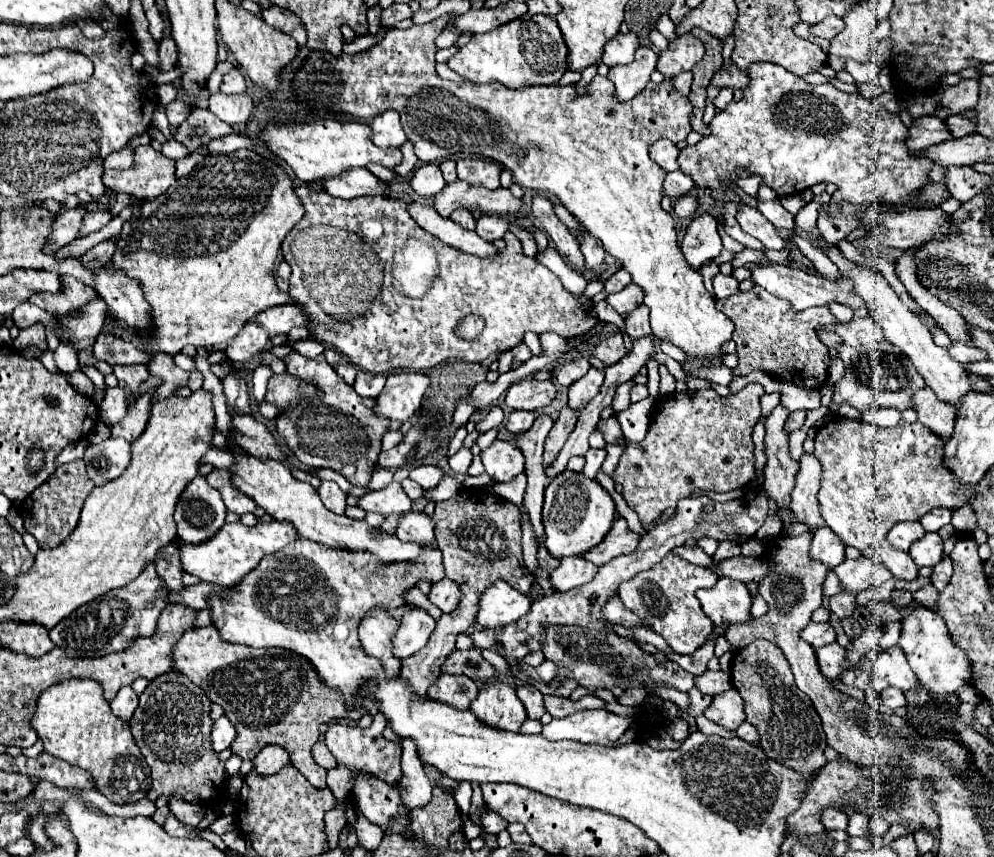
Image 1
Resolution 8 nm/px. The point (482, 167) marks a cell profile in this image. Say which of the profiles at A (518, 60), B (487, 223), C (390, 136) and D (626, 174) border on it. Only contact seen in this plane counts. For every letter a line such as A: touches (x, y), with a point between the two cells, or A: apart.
A: apart
B: apart
C: apart
D: touches (489, 161)

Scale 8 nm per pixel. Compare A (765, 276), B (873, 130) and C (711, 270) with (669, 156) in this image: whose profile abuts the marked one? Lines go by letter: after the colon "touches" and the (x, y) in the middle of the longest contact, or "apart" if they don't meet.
A: apart
B: touches (677, 158)
C: apart

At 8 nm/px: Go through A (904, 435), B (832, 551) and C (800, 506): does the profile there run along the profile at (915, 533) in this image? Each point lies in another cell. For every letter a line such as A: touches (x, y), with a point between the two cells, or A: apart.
A: touches (891, 529)
B: apart
C: apart

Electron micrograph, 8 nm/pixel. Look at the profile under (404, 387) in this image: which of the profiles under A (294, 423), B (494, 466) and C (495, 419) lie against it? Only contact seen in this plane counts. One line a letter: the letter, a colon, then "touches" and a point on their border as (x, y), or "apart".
A: touches (377, 414)
B: apart
C: apart

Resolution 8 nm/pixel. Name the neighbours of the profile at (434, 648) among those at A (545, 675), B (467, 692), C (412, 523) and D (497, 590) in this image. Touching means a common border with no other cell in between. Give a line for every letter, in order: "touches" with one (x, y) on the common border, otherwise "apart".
A: apart
B: touches (431, 684)
C: touches (434, 529)
D: touches (491, 584)

